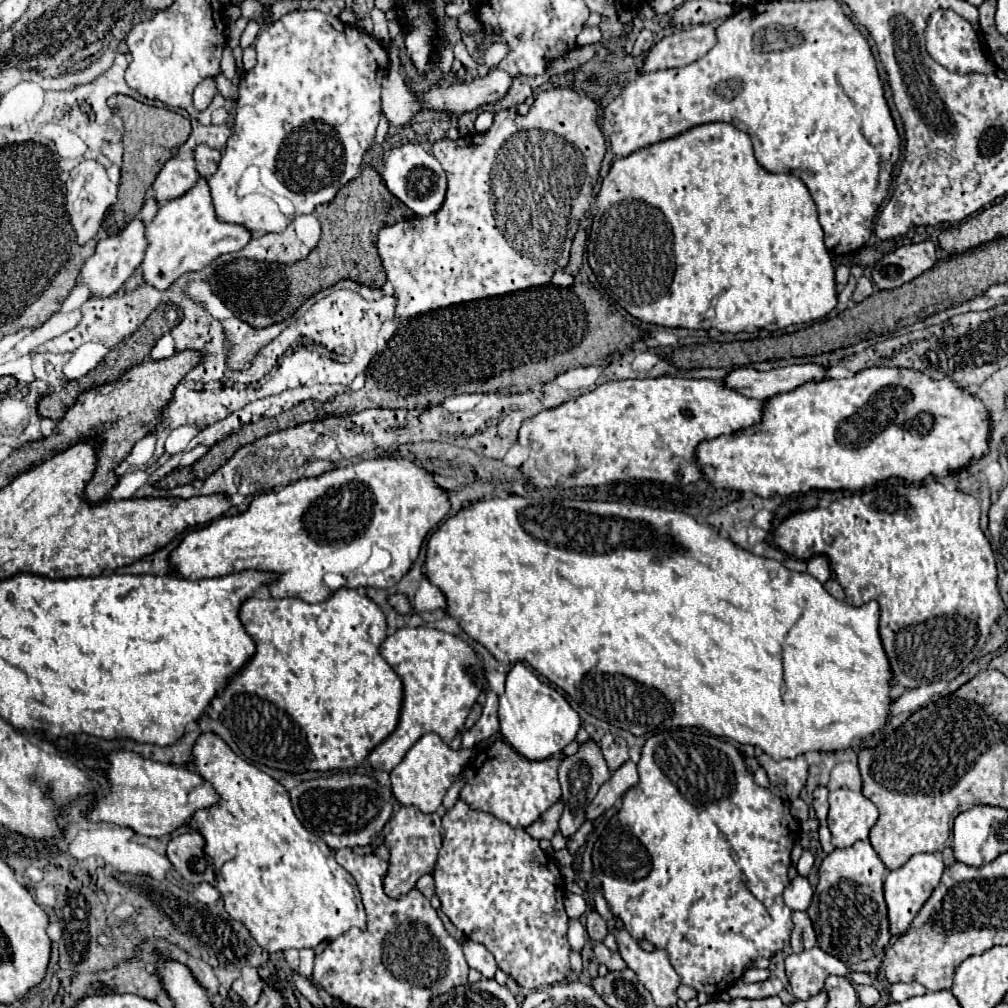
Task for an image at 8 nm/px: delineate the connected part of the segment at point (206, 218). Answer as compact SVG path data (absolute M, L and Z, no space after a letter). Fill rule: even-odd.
M200 177L180 199L172 199L160 207L156 217L146 225L146 239L148 249L142 261L142 281L154 285L156 289L166 289L180 275L200 271L222 253L240 251L252 239L252 233L236 223L216 219L208 179Z

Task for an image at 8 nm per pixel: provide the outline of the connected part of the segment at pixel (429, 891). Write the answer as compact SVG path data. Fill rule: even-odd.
M424 875L418 883L416 883L416 889L424 895L424 897L432 897L434 895L434 879L430 875Z

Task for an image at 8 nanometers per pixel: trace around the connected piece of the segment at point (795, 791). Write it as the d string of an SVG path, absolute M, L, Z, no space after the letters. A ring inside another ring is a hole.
M760 753L756 759L770 777L772 793L786 801L794 801L800 795L808 777L808 763L804 755L798 755L796 759L774 761L770 755Z

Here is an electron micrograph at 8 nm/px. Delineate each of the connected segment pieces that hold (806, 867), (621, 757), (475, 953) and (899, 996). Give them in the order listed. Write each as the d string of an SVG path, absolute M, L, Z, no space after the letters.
M804 850L802 856L800 857L798 863L796 864L797 872L807 877L814 865L814 856L809 850Z
M606 733L600 741L600 749L604 753L604 759L610 767L610 771L616 771L624 761L630 759L628 755L628 745L626 741L620 737L620 735L614 735L614 733Z
M466 941L462 947L464 947L464 957L466 957L468 967L476 969L486 979L494 979L494 973L498 969L494 955L484 945L474 943L474 941Z
M894 983L890 985L890 997L892 1001L906 1001L916 995L924 995L926 987L920 983Z

